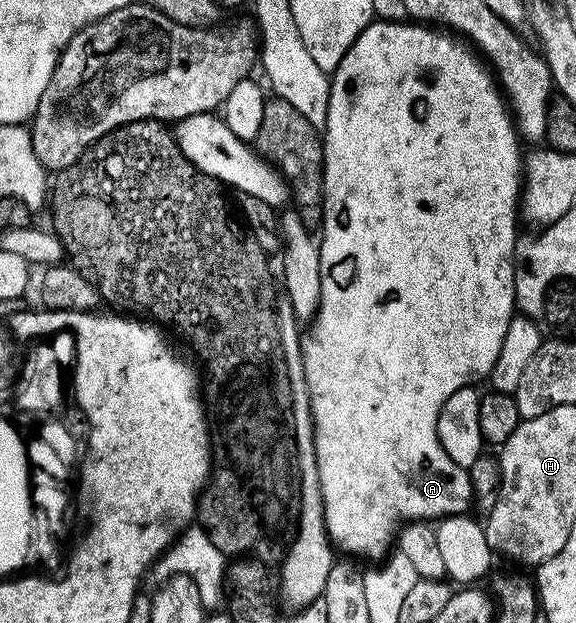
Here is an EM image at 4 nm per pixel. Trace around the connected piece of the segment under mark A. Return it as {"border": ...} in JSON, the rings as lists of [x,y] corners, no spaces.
{"border":[[[413,21],[369,23],[363,33],[359,33],[351,49],[347,49],[343,61],[339,61],[331,73],[323,142],[325,198],[321,207],[318,253],[321,296],[316,318],[308,324],[309,332],[306,330],[301,340],[301,360],[313,414],[315,461],[319,465],[325,524],[332,546],[349,557],[384,556],[385,546],[394,542],[404,521],[440,521],[451,515],[466,514],[470,510],[468,507],[474,506],[469,472],[447,457],[447,449],[443,449],[439,441],[437,426],[439,413],[451,393],[480,384],[481,375],[491,375],[509,320],[515,315],[513,250],[517,248],[519,238],[517,223],[523,182],[523,143],[492,70],[478,58],[474,48],[444,30]]]}

